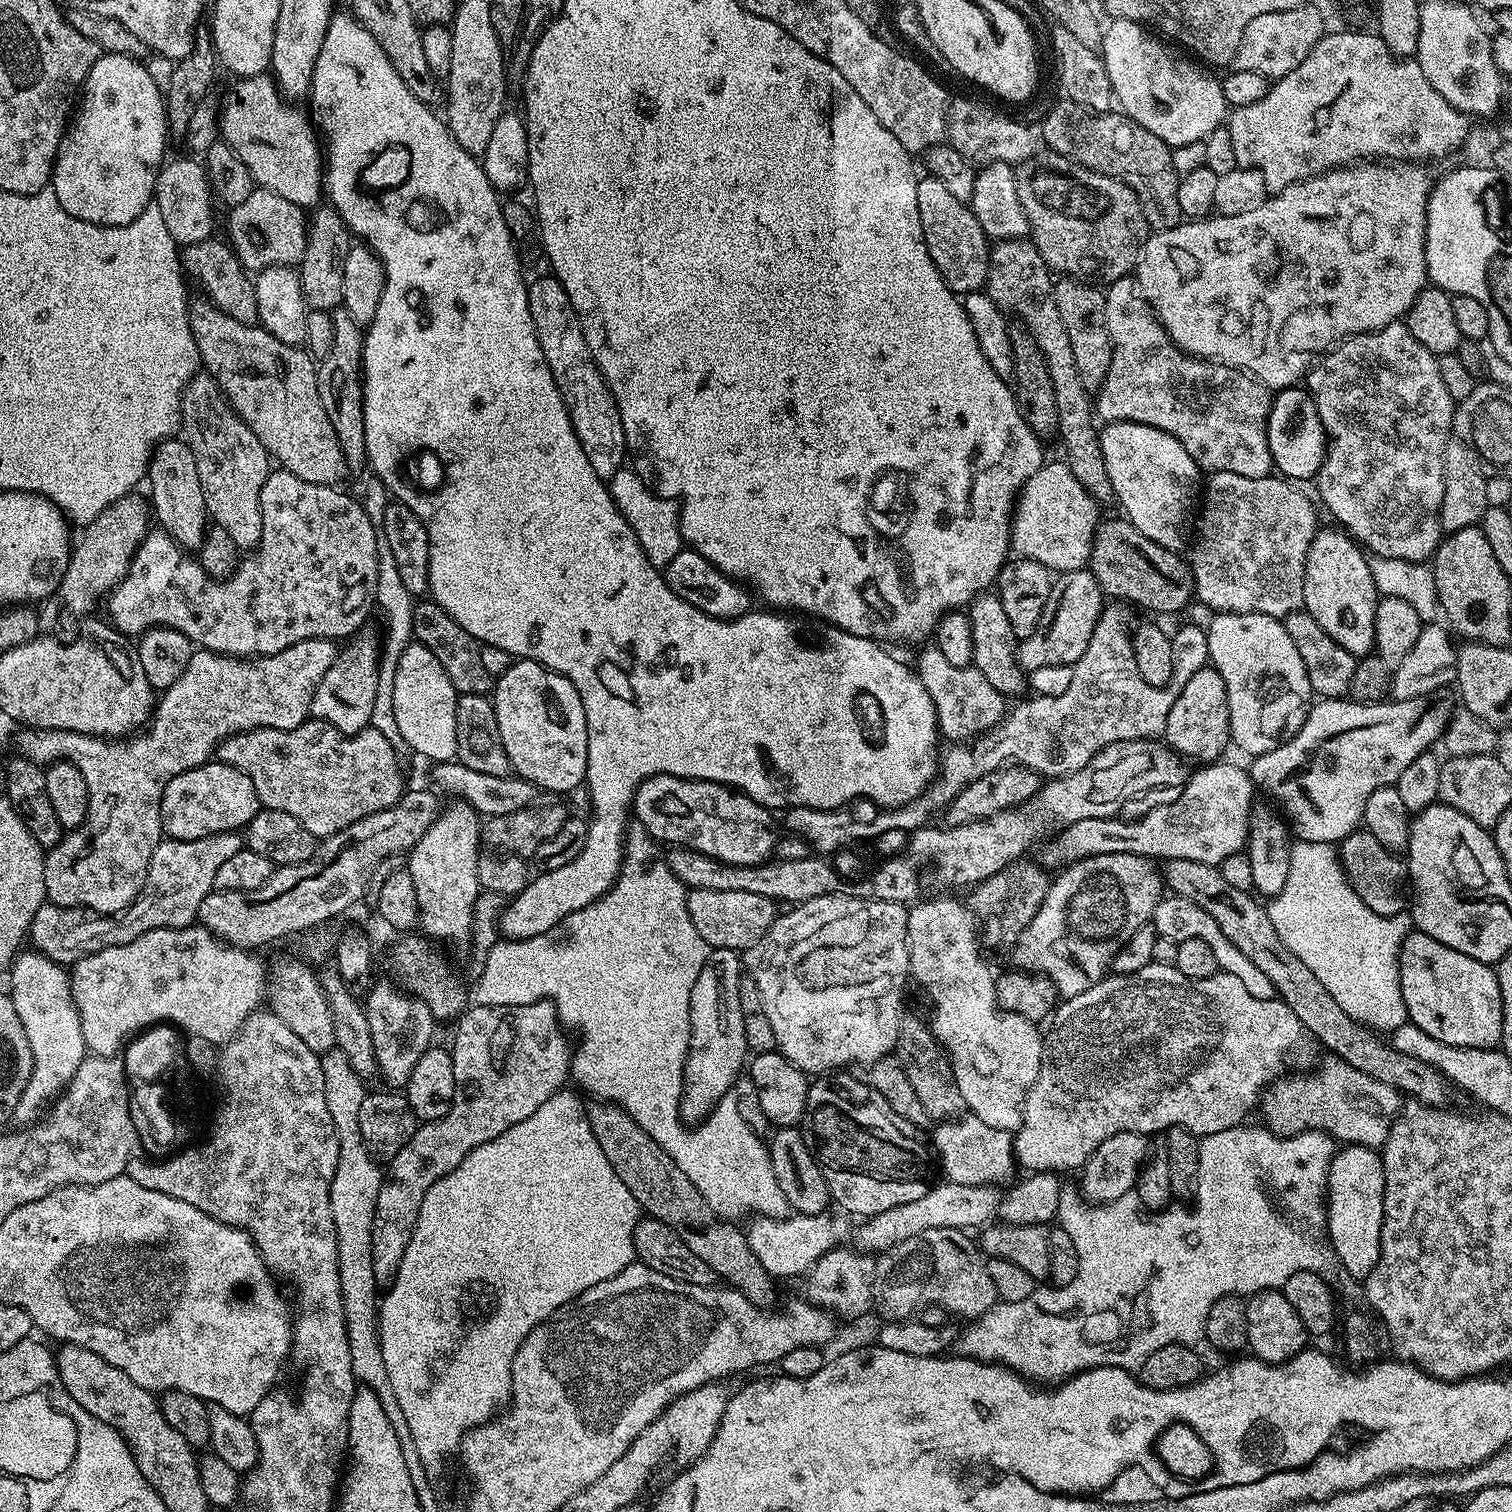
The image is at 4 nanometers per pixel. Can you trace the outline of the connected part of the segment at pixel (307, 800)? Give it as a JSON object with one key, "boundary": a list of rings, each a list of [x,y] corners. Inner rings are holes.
{"boundary":[[[307,719],[290,730],[255,728],[238,732],[216,745],[215,759],[242,770],[254,782],[261,805],[286,814],[294,814],[314,838],[323,838],[374,814],[378,810],[393,808],[399,804],[406,791],[405,778],[395,760],[394,750],[385,735],[374,727],[363,728],[353,736],[343,736],[338,729],[324,720]]]}

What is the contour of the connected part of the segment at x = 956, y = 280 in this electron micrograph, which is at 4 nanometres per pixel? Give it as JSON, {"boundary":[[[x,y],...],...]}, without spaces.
{"boundary":[[[927,174],[916,181],[918,186],[918,218],[922,218],[922,234],[926,242],[926,250],[934,262],[934,266],[942,274],[946,286],[952,292],[979,292],[988,282],[988,253],[990,241],[978,226],[978,218],[974,218],[968,204],[958,202],[938,178]]]}

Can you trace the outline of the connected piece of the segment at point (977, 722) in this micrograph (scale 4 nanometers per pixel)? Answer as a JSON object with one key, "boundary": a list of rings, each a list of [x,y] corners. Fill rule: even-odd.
{"boundary":[[[929,646],[914,663],[914,671],[919,676],[922,686],[926,686],[926,694],[930,694],[930,702],[934,702],[936,723],[941,737],[948,742],[964,742],[988,732],[994,725],[1000,723],[1006,715],[1006,697],[982,674],[975,666],[963,668],[950,666],[946,658],[942,658],[939,648]]]}

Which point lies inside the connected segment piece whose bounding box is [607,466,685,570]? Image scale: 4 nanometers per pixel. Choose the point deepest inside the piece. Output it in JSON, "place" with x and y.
{"place":[655,520]}

